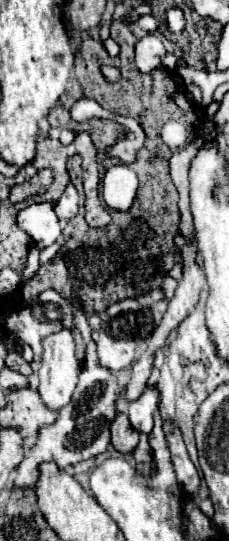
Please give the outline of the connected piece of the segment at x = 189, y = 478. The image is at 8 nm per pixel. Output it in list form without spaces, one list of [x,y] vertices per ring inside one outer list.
[[[164,421],[164,433],[168,435],[172,463],[176,467],[176,477],[178,477],[180,487],[186,493],[196,495],[198,487],[200,487],[200,477],[198,477],[198,471],[196,471],[196,467],[192,465],[192,461],[188,457],[188,451],[184,447],[184,441],[182,441],[182,435],[180,435],[180,429],[174,423]]]

